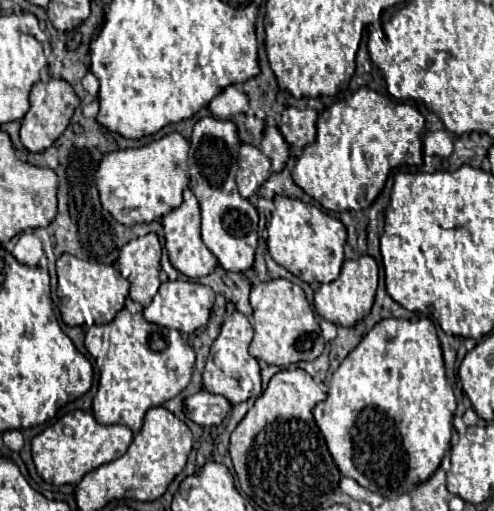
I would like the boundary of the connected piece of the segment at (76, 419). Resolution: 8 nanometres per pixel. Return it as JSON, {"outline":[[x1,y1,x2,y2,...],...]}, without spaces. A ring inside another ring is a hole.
{"outline":[[73,410,61,416,53,426,49,426,47,430,43,430,33,438,31,442,33,462,39,476,49,484,55,484,55,486,79,484,87,472,123,456,131,440,133,440,133,432,127,426,121,426,121,424,105,426,105,424,99,424,91,414,83,410]]}

